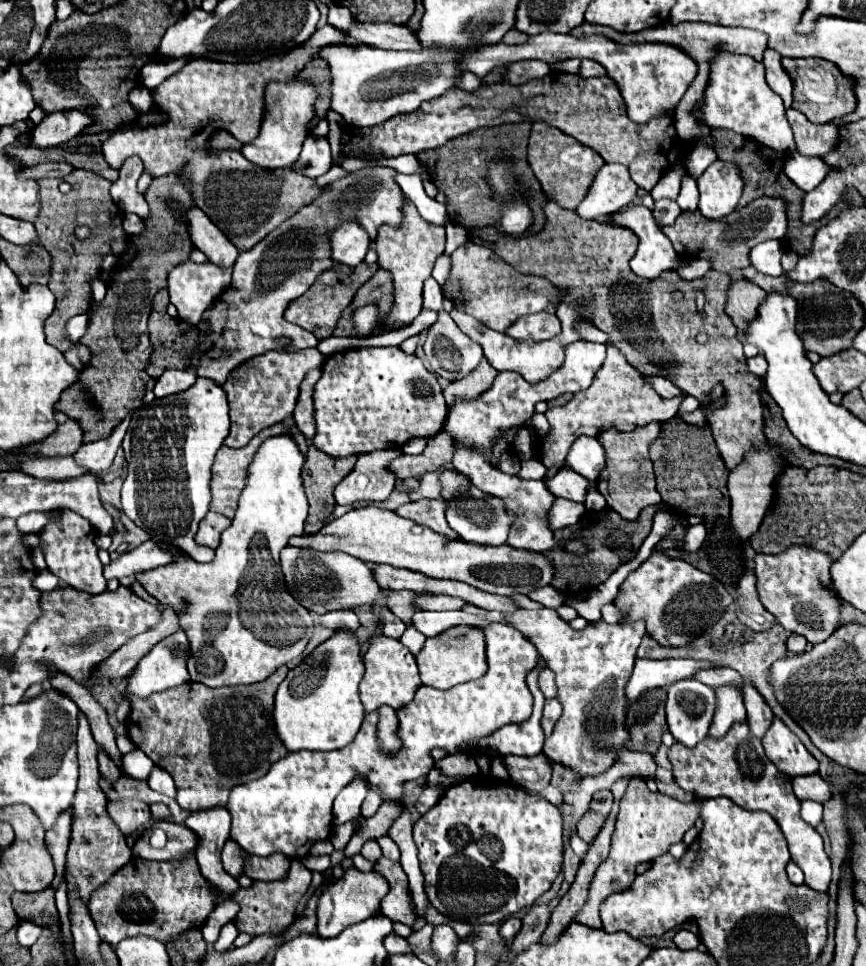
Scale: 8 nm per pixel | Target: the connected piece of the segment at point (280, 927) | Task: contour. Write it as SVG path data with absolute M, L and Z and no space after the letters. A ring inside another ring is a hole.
M292 861L288 875L278 881L254 881L250 887L240 887L230 895L232 901L240 903L240 913L232 921L240 933L256 935L280 935L284 933L296 919L296 905L304 897L308 885L312 881L312 871L306 869L300 861Z

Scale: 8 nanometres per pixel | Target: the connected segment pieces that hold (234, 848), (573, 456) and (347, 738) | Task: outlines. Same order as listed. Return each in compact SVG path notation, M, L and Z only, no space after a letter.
M228 839L222 849L222 865L232 877L238 877L242 873L242 851L232 839Z
M578 437L568 453L566 467L578 471L590 481L598 479L604 469L604 447L600 447L600 441L596 437Z
M336 631L328 641L318 645L298 667L288 671L288 677L280 683L276 691L274 703L274 723L276 735L284 743L288 751L312 749L312 751L332 751L342 749L356 737L362 721L364 711L358 697L358 683L364 675L364 663L360 659L360 645L356 633Z

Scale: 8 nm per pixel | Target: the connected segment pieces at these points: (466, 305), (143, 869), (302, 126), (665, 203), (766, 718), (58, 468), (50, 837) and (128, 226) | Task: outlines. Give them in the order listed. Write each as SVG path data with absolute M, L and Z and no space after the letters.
M468 243L466 247L458 247L450 257L454 261L448 283L444 285L444 297L450 299L456 309L476 317L494 331L506 333L510 323L516 323L516 319L544 311L548 303L558 303L558 289L552 287L546 279L536 275L522 275L484 245Z
M188 857L188 861L142 861L142 859L132 859L128 861L108 883L100 885L91 894L88 907L90 915L96 923L96 929L102 937L102 941L116 945L126 937L136 937L136 935L146 935L152 939L162 941L168 945L172 939L176 939L180 933L192 929L192 927L202 927L208 921L208 915L214 911L218 905L218 897L222 897L222 891L208 883L204 875L200 873L200 867L196 863L196 857Z
M298 79L286 81L286 83L270 83L266 91L266 107L264 107L264 119L260 127L260 135L242 147L242 155L252 161L254 165L260 165L264 169L280 169L290 167L296 163L302 151L302 143L306 139L306 123L314 115L314 101L316 91L308 83L300 83Z
M660 199L656 201L656 209L654 209L654 219L658 223L658 227L670 227L678 215L682 213L682 209L678 207L676 201L670 201L670 199Z
M744 679L742 685L742 693L744 693L744 703L746 703L746 711L748 711L748 727L752 729L754 735L764 737L764 733L768 731L774 713L770 709L770 705L764 701L764 697L760 693L756 693L756 687L752 687L750 679Z
M50 457L50 459L22 459L20 471L34 477L50 477L50 479L68 479L76 475L88 473L84 467L78 467L72 457Z
M64 811L58 817L58 823L50 831L46 831L46 847L52 855L55 865L55 878L51 885L54 890L58 889L61 877L64 875L64 851L68 851L70 825L72 825L72 817L68 811Z
M124 215L124 231L128 235L142 233L142 219L138 215Z

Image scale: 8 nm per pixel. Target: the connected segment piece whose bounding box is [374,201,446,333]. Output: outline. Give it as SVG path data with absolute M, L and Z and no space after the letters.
M406 201L404 205L404 223L398 229L380 227L378 239L374 243L374 249L378 253L378 265L390 271L394 279L394 307L388 315L388 327L382 329L382 333L404 329L418 317L418 313L422 311L422 283L430 277L434 261L444 251L444 243L444 227L426 223L410 201Z

